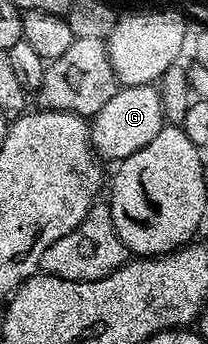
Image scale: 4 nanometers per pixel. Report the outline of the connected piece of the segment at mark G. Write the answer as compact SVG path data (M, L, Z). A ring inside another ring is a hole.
M153 84L118 87L115 98L91 118L89 142L93 151L102 161L120 162L127 159L135 150L143 150L159 130L166 127L160 91Z

